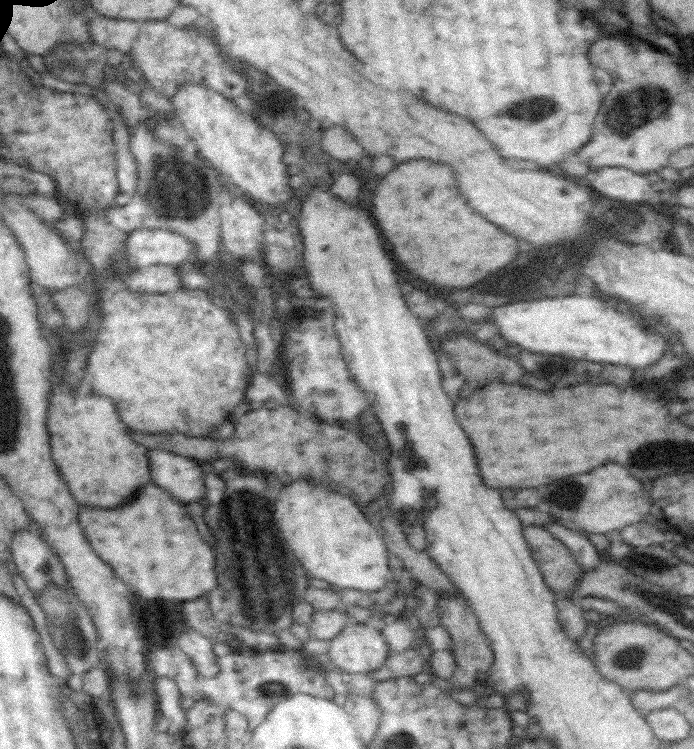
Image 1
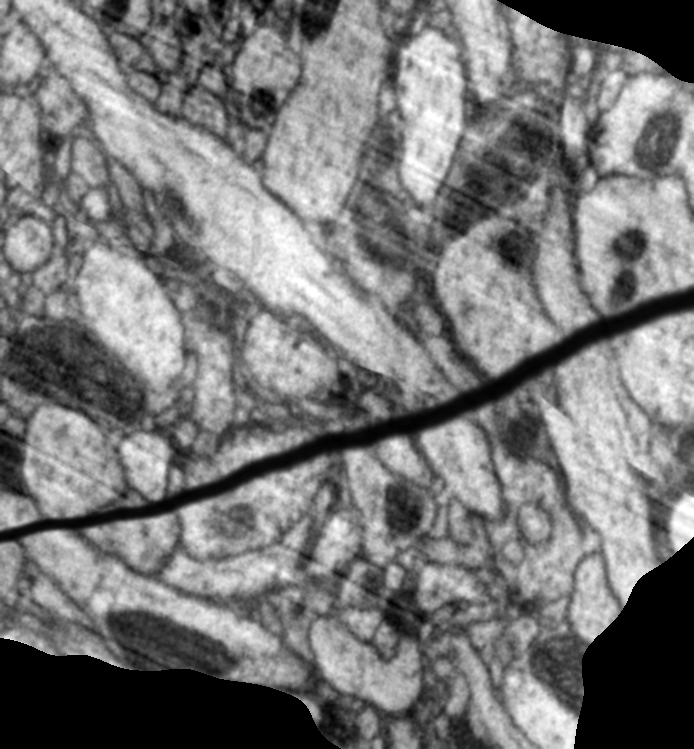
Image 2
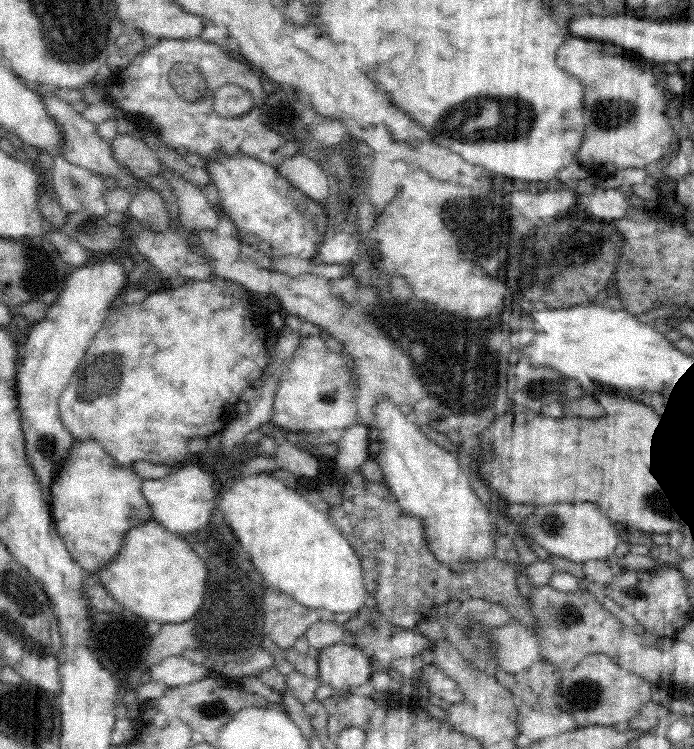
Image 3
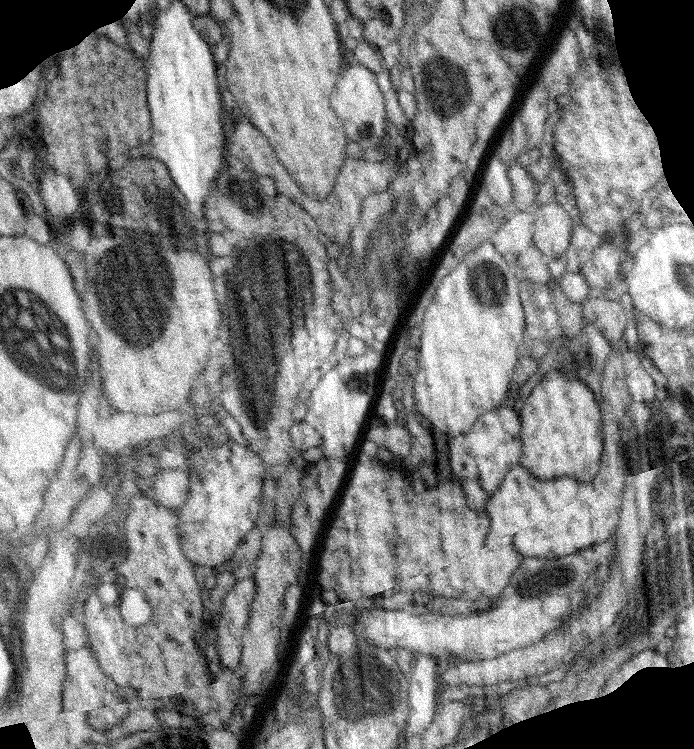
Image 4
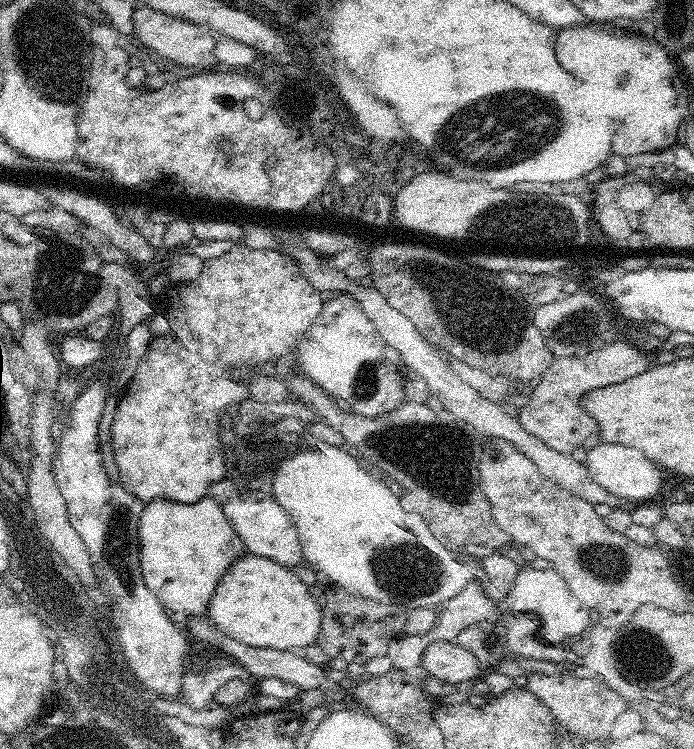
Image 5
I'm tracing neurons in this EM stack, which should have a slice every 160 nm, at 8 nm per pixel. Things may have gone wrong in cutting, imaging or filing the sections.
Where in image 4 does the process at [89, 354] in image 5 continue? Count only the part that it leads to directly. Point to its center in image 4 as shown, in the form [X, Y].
[422, 705]

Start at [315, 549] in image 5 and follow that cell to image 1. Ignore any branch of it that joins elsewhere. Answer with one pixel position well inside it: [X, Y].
[328, 533]

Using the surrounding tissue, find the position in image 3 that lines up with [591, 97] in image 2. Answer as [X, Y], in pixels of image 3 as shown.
[634, 190]

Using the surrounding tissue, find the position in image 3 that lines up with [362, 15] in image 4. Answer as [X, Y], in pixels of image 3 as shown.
[652, 572]

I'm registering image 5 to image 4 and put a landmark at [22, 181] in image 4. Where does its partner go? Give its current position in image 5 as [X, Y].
[657, 168]

